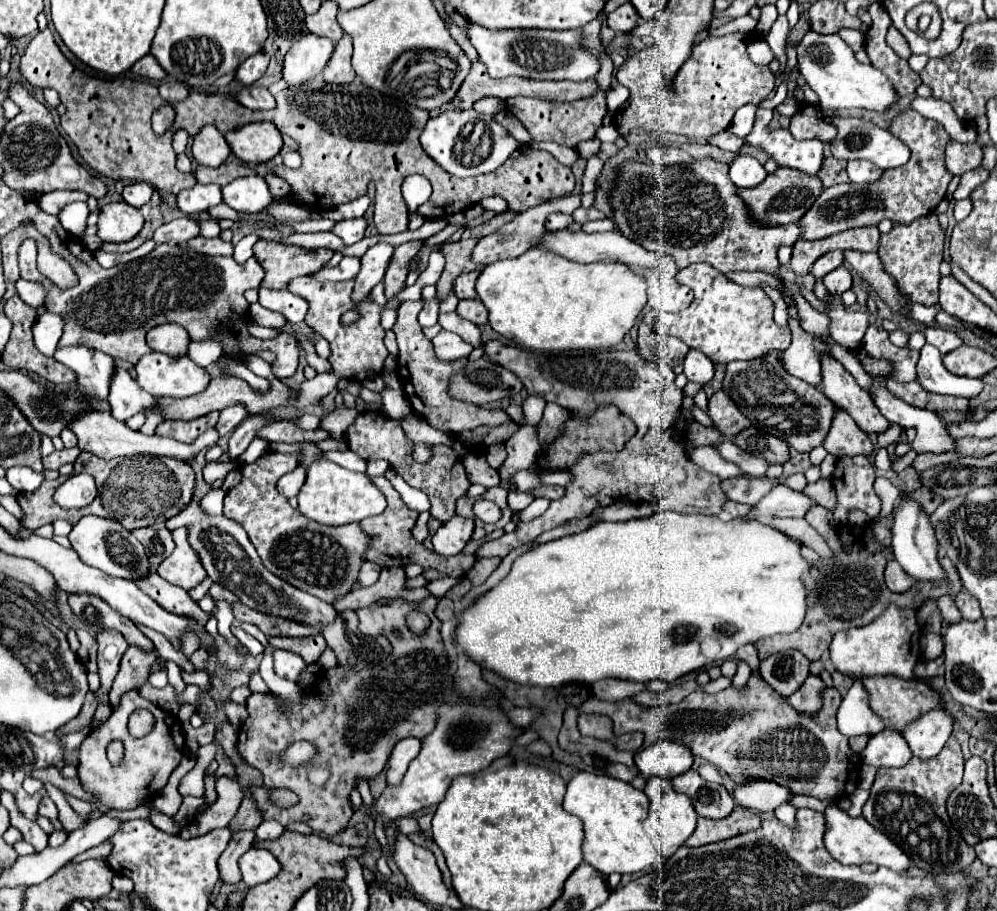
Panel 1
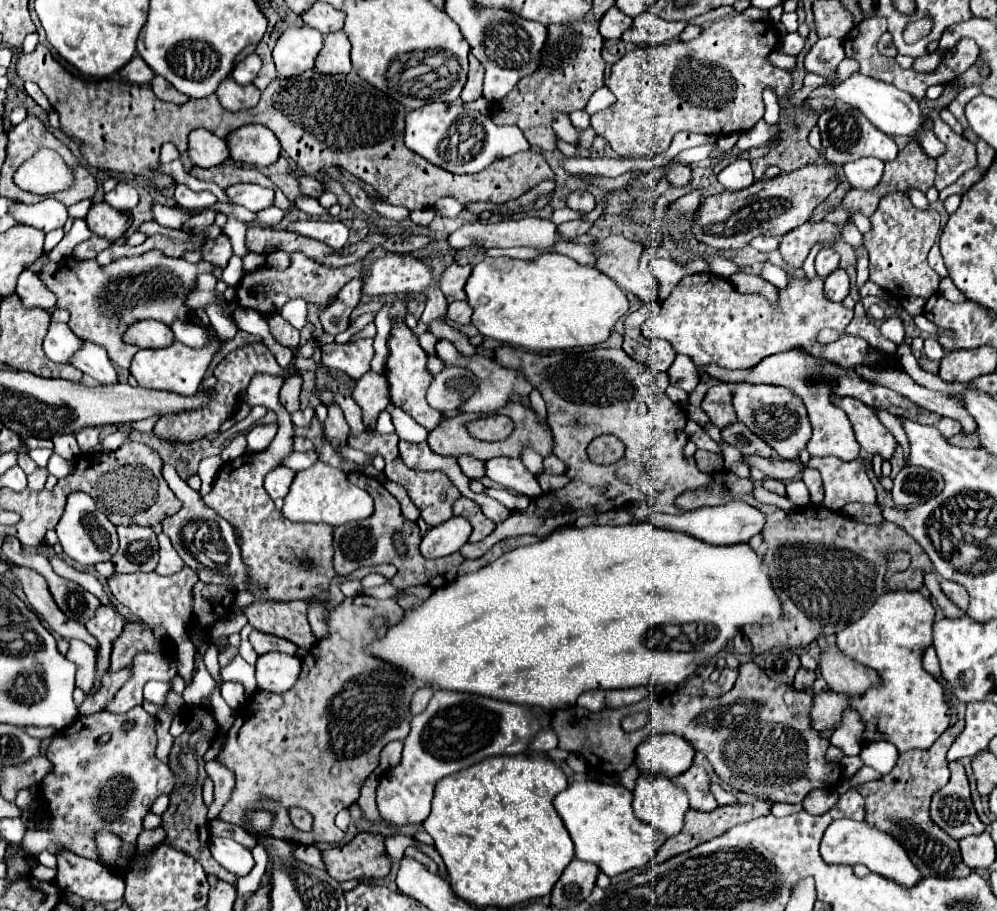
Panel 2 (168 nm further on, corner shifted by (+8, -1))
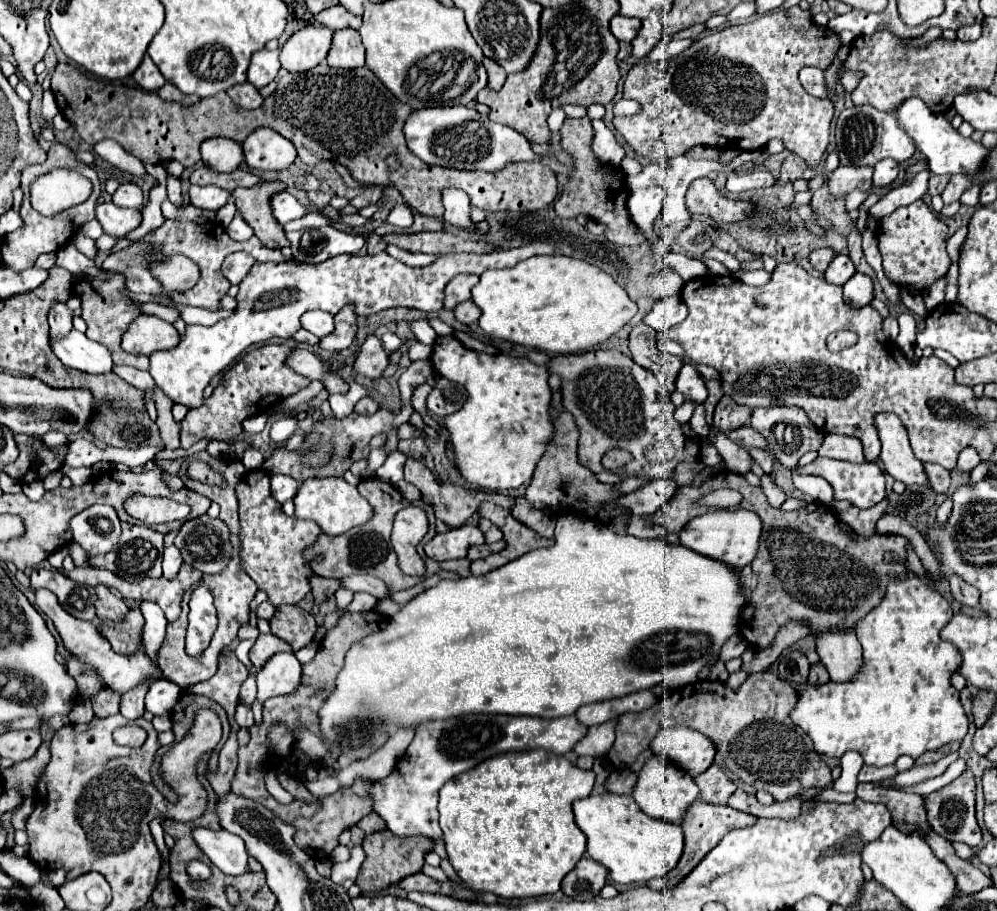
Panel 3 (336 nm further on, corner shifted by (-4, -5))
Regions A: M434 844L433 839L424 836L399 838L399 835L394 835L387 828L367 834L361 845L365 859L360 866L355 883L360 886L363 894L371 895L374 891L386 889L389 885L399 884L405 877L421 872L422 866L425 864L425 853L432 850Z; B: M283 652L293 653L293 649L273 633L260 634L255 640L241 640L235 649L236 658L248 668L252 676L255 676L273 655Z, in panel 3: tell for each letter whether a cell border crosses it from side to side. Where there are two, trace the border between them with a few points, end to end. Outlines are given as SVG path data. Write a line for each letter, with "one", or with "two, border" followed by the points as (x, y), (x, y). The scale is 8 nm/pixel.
A: one
B: two, border (255, 640), (248, 651), (248, 655), (250, 663), (257, 670)

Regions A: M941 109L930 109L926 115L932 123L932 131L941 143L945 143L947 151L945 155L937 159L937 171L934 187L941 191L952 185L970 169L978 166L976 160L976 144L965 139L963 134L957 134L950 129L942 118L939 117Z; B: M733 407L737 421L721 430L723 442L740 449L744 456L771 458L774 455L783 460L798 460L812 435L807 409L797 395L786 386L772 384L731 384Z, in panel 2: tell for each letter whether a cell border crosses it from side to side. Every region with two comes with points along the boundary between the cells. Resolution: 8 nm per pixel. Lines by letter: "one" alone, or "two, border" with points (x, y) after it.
A: one
B: two, border (737, 421), (747, 426), (761, 438), (774, 454)

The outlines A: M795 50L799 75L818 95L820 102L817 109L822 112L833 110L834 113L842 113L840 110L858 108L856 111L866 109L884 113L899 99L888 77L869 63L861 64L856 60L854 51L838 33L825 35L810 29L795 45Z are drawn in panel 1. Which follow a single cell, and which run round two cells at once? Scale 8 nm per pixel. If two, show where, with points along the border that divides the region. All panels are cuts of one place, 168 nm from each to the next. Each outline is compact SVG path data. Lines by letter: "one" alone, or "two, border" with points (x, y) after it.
A: one

